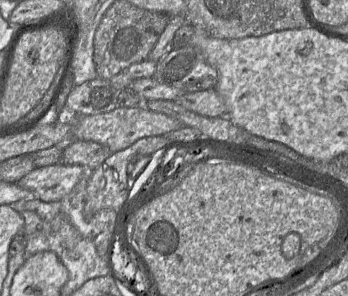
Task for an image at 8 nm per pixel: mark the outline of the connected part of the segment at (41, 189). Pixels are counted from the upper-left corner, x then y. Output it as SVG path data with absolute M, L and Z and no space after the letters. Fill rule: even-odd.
M57 164L35 167L17 184L42 201L61 201L87 173L81 165Z

